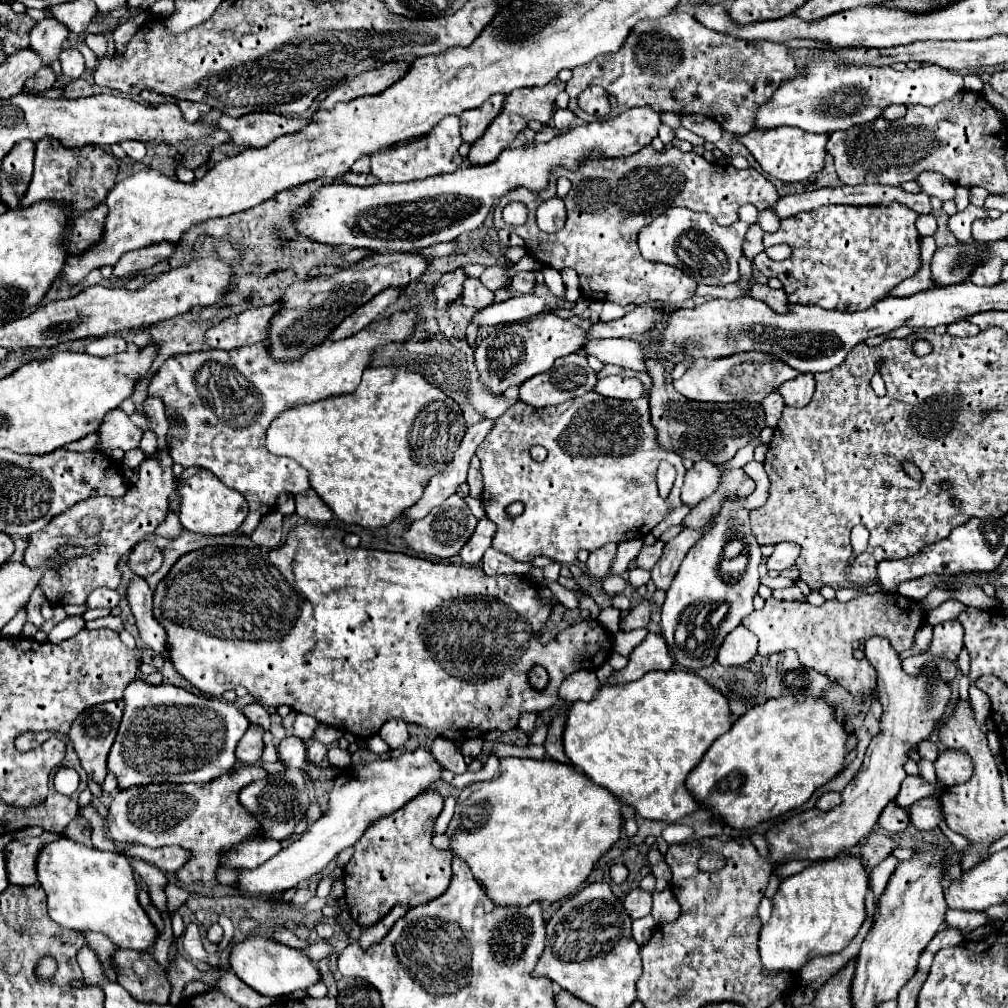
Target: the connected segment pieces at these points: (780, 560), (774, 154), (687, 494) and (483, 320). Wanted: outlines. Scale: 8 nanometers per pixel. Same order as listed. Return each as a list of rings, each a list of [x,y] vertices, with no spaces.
[[[777,543],[775,545],[775,551],[771,553],[771,557],[767,559],[767,569],[775,569],[775,571],[785,571],[787,567],[795,565],[795,559],[797,559],[797,545],[793,543]]]
[[[775,127],[775,129],[753,129],[745,135],[737,135],[737,139],[751,151],[751,155],[759,161],[761,169],[765,173],[769,173],[771,177],[777,177],[785,183],[793,183],[793,181],[803,181],[809,179],[813,173],[823,169],[823,161],[825,161],[825,143],[829,139],[827,133],[815,135],[815,133],[807,133],[801,131],[799,127]]]
[[[709,461],[695,463],[685,473],[685,483],[681,489],[681,501],[687,507],[699,505],[703,499],[707,499],[711,493],[717,491],[721,481],[721,473],[715,465],[709,465]]]
[[[517,295],[503,303],[493,303],[487,309],[479,311],[473,319],[477,325],[503,325],[511,321],[521,321],[543,313],[545,301],[537,295]]]

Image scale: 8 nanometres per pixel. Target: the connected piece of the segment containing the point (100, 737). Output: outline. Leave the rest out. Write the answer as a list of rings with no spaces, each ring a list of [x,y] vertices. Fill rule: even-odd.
[[[119,699],[119,701],[107,701],[107,703],[101,703],[101,705],[93,705],[93,707],[85,709],[83,715],[77,717],[77,721],[73,723],[73,727],[69,731],[69,739],[73,741],[75,753],[79,755],[79,761],[81,761],[81,767],[97,783],[103,783],[103,779],[107,775],[105,757],[109,755],[109,749],[111,749],[113,739],[117,735],[117,725],[121,723],[123,707],[125,707],[123,699]]]

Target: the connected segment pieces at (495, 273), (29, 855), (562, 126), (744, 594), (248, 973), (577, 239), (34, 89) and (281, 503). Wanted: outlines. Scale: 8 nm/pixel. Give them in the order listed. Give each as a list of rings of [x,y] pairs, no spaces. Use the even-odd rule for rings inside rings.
[[[507,265],[487,267],[479,279],[481,279],[481,283],[485,283],[491,291],[497,291],[497,289],[503,289],[503,287],[507,287],[507,285],[511,283],[511,279],[509,279],[509,275],[507,275],[509,269],[511,269],[511,267]]]
[[[45,831],[39,837],[15,839],[5,845],[5,869],[7,869],[9,883],[21,887],[35,883],[33,861],[37,861],[37,849],[41,849],[41,845],[45,845],[45,841],[51,841],[53,837],[59,835]]]
[[[557,109],[557,111],[555,111],[555,115],[553,115],[553,125],[555,125],[555,129],[565,131],[565,129],[569,129],[573,123],[575,123],[573,111],[569,111],[569,109]]]
[[[727,499],[723,501],[717,515],[711,517],[711,529],[703,533],[703,537],[689,549],[681,567],[667,589],[667,599],[663,603],[663,639],[667,641],[673,659],[685,669],[701,669],[715,663],[717,651],[721,641],[727,633],[731,633],[745,615],[753,611],[753,597],[757,595],[759,587],[759,563],[761,563],[761,549],[757,539],[751,533],[749,525],[749,509],[743,507],[743,499]],[[735,527],[741,527],[741,541],[749,547],[749,563],[745,573],[737,581],[725,581],[719,571],[723,547],[727,541],[733,539]]]
[[[249,935],[245,941],[237,943],[231,949],[229,967],[243,983],[247,983],[251,989],[267,997],[283,997],[297,989],[307,989],[309,985],[321,979],[319,969],[315,967],[313,961],[305,957],[305,953],[301,953],[299,949],[291,949],[287,945],[281,945],[275,939],[267,939],[259,935]]]
[[[651,145],[635,155],[605,161],[587,161],[577,171],[555,169],[545,193],[529,193],[515,189],[501,197],[495,205],[495,229],[513,229],[527,247],[527,255],[541,265],[563,269],[573,267],[579,273],[581,295],[595,301],[613,301],[617,305],[661,301],[665,305],[681,305],[691,299],[697,283],[671,265],[655,265],[645,261],[637,247],[637,233],[643,225],[665,213],[671,207],[687,207],[693,211],[709,213],[719,225],[727,227],[739,219],[741,205],[755,205],[757,209],[773,207],[779,199],[775,185],[765,179],[757,169],[735,169],[721,163],[709,163],[697,153],[683,153],[671,147],[667,153],[655,151]],[[567,177],[571,181],[569,193],[563,197],[567,207],[565,227],[557,233],[545,235],[535,223],[537,207],[557,197],[557,179]],[[511,201],[523,201],[529,207],[529,219],[521,227],[505,225],[501,211]]]
[[[41,67],[33,77],[27,79],[27,83],[23,85],[23,93],[39,95],[39,93],[51,89],[53,85],[55,85],[55,73],[53,73],[53,69],[45,69],[45,67]]]
[[[281,495],[277,499],[277,511],[283,515],[291,515],[295,511],[295,503],[293,503],[293,495]]]

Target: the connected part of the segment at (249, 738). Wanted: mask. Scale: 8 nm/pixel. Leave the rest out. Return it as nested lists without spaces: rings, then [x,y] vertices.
[[[249,725],[247,733],[241,737],[241,741],[237,743],[237,759],[247,763],[247,765],[255,765],[261,759],[261,751],[263,751],[263,729],[259,725]]]

